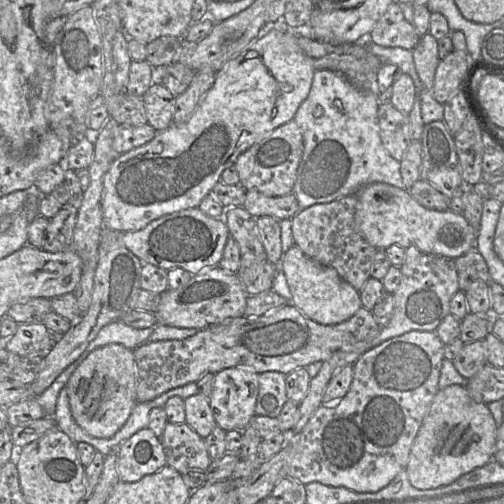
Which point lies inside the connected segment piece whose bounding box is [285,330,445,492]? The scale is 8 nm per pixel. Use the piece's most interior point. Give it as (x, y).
(361, 443)

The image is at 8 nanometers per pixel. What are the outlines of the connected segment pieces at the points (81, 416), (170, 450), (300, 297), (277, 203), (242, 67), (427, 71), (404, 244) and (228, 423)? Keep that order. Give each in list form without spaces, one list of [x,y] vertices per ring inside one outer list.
[[[116,343],[95,349],[73,372],[66,387],[71,413],[77,424],[92,437],[113,437],[126,423],[138,403],[133,350]]]
[[[168,422],[160,437],[167,465],[183,474],[190,470],[206,470],[211,464],[205,440],[187,423]]]
[[[292,245],[285,253],[283,253],[280,264],[275,265],[276,272],[277,269],[281,269],[286,277],[291,291],[291,301],[289,303],[292,303],[306,317],[317,323],[323,325],[342,323],[350,319],[362,307],[358,290],[344,281],[333,267],[321,265],[310,259],[296,245]]]
[[[246,190],[243,207],[253,216],[271,216],[277,220],[292,218],[300,210],[296,196],[267,196],[255,190]]]
[[[273,28],[263,37],[254,39],[234,58],[226,61],[221,69],[216,72],[215,81],[212,87],[204,95],[198,108],[187,122],[179,125],[174,125],[172,123],[168,128],[156,131],[155,137],[150,142],[125,152],[124,154],[118,155],[115,158],[104,177],[104,188],[101,199],[104,227],[117,232],[138,231],[143,229],[151,221],[163,215],[182,209],[198,207],[202,199],[209,194],[213,186],[217,182],[221,181],[221,174],[223,170],[235,164],[235,161],[241,153],[268,136],[277,127],[294,119],[299,106],[308,97],[312,86],[314,72],[315,68],[312,61],[298,46],[297,35],[288,31],[281,31]]]
[[[427,32],[413,49],[413,57],[422,84],[426,89],[431,90],[434,85],[434,75],[440,62],[438,40]]]
[[[375,182],[362,187],[356,197],[357,230],[376,249],[386,249],[391,245],[404,249],[414,246],[424,253],[451,259],[475,249],[477,233],[462,214],[424,208],[412,198],[407,189]]]
[[[237,367],[214,375],[209,404],[217,426],[225,432],[243,431],[250,425],[255,416],[258,375]]]

